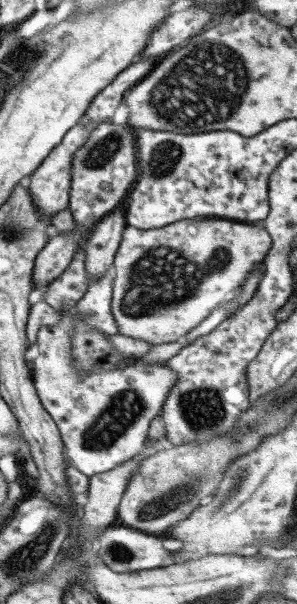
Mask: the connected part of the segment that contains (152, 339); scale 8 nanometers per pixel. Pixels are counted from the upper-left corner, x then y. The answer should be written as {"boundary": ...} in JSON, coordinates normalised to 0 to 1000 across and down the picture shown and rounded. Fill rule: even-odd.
{"boundary":[[[751,361],[620,363],[512,381],[421,374],[380,422],[374,447],[377,528],[404,555],[505,570],[596,565],[657,543],[744,503],[768,500],[818,472],[859,437],[875,437],[909,411],[909,392],[879,369],[822,369]]]}

